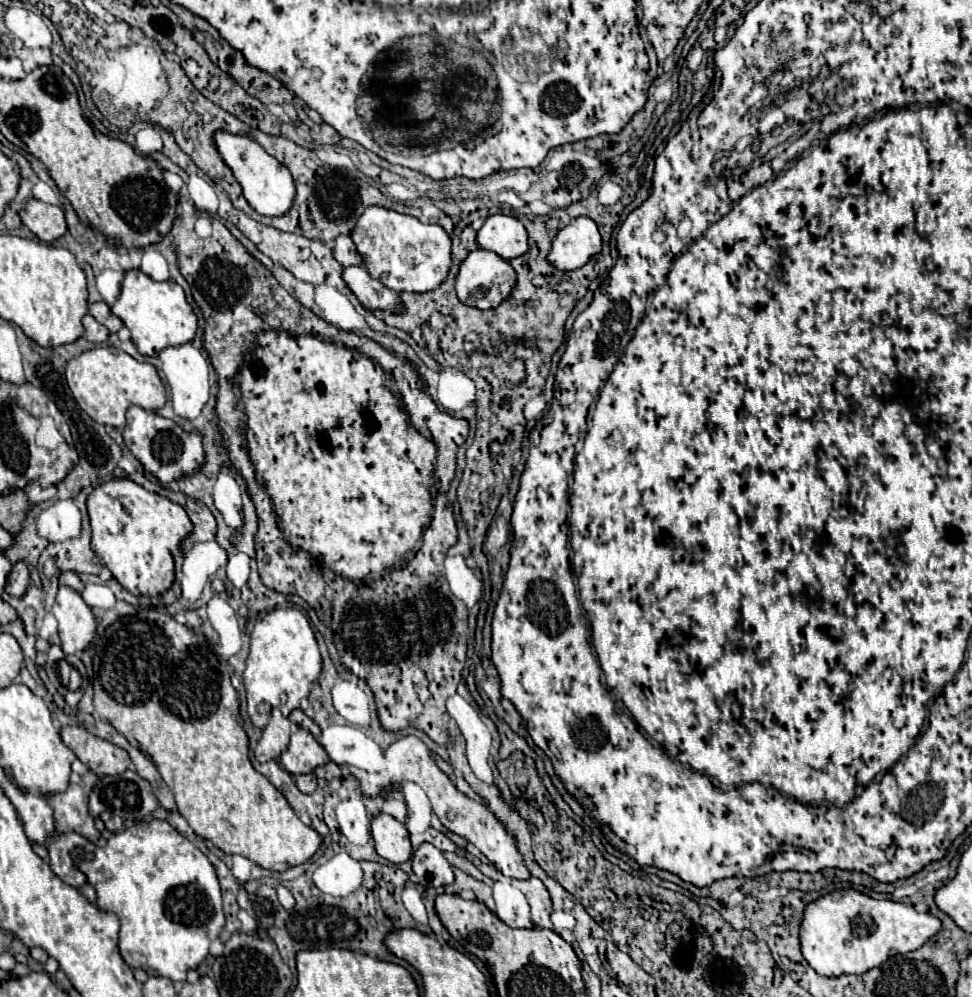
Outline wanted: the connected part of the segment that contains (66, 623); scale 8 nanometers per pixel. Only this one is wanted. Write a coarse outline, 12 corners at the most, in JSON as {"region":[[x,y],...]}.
{"region":[[60,586],[52,614],[64,654],[84,650],[96,620],[82,596]]}

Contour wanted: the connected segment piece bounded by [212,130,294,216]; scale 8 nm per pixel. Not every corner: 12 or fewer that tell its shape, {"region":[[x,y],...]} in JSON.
{"region":[[216,130],[222,160],[262,216],[286,214],[288,168],[248,136]]}

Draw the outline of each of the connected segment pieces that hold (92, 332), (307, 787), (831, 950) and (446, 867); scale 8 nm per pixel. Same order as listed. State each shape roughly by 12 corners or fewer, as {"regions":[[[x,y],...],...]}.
{"regions":[[[90,314],[82,318],[86,340],[106,342],[108,328]],[[314,774],[294,776],[298,790],[312,794],[318,788]],[[852,888],[810,902],[802,956],[826,978],[918,950],[940,920]],[[432,844],[412,856],[418,884],[440,888],[454,882],[446,858]]]}

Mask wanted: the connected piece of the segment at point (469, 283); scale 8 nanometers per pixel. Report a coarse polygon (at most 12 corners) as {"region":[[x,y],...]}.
{"region":[[476,248],[460,262],[456,294],[490,310],[510,296],[516,272]]}

